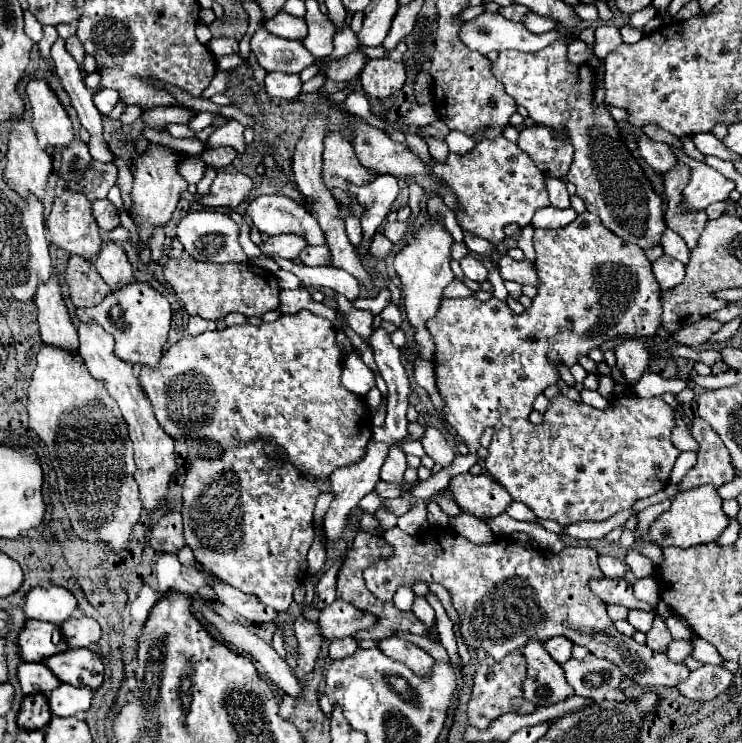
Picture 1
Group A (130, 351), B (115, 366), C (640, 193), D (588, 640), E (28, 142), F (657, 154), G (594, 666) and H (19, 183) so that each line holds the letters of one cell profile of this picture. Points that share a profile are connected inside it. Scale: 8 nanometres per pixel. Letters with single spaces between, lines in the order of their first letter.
A
B
C
D
E H
F
G

